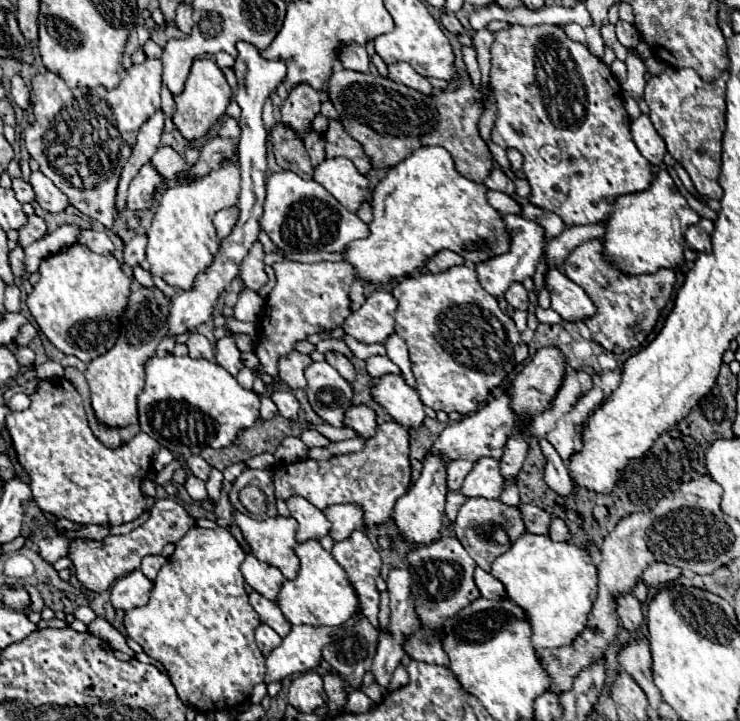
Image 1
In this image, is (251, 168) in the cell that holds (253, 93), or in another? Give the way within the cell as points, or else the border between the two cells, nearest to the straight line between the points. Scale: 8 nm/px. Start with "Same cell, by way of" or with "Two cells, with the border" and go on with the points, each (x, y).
Same cell, by way of (253, 144), (245, 160)

